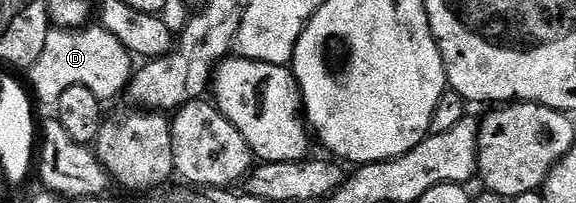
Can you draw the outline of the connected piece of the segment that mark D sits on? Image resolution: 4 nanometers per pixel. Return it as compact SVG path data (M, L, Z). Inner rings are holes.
M90 24L79 30L50 29L47 41L43 43L43 52L39 52L39 60L27 70L32 97L49 108L56 107L59 96L63 96L67 88L76 86L95 92L95 96L102 100L116 94L124 95L134 73L134 55L100 24Z

